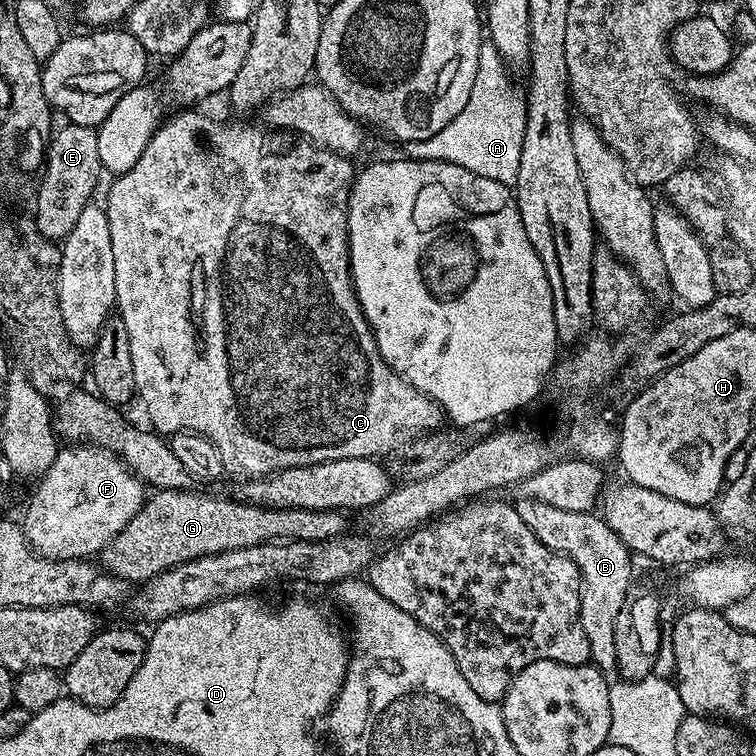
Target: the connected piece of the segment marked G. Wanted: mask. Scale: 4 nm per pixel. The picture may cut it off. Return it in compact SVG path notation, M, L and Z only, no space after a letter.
M188 488L153 491L126 530L119 532L98 553L99 567L107 575L125 582L143 582L179 564L222 554L226 550L242 550L246 546L289 540L333 540L345 531L345 513L340 510L263 508L240 498L223 500L220 496L192 491Z

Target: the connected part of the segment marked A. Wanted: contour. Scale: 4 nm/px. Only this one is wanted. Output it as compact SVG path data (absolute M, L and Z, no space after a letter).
M491 42L480 45L478 56L478 74L474 74L474 90L470 90L470 102L462 106L462 114L454 118L438 134L425 140L409 140L403 145L403 155L410 160L441 160L462 166L482 178L490 178L494 182L502 182L502 186L515 189L518 182L518 162L522 162L522 138L526 130L526 110L528 109L525 97L516 93L512 85L510 69L504 63L502 54Z

